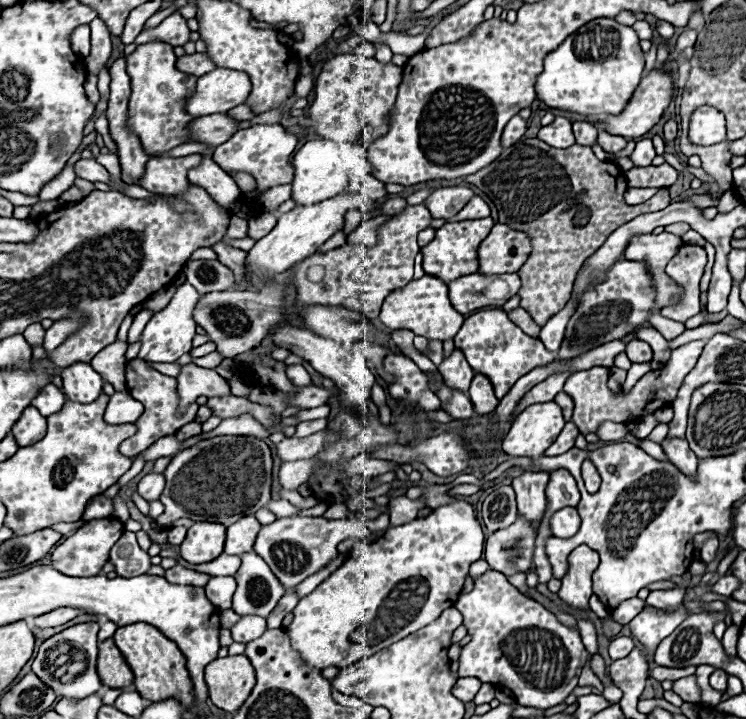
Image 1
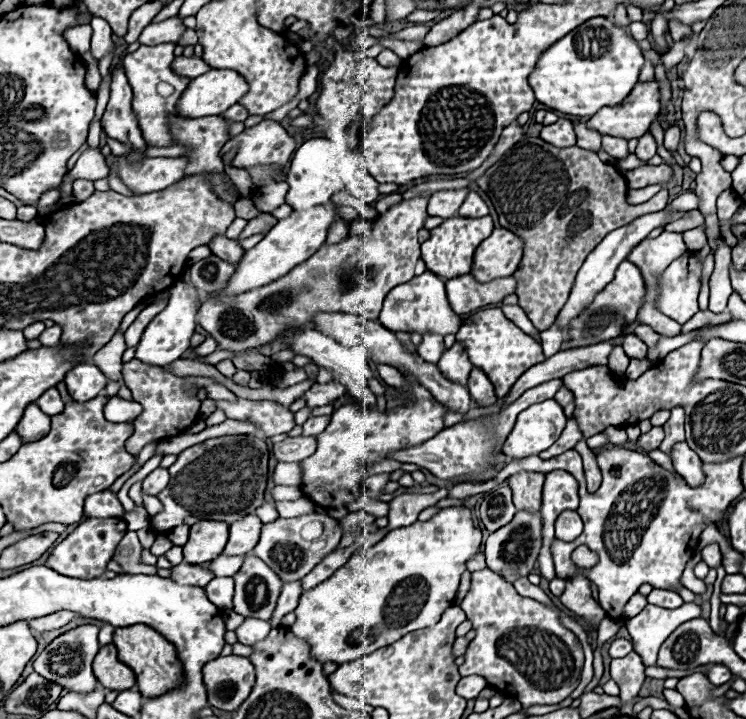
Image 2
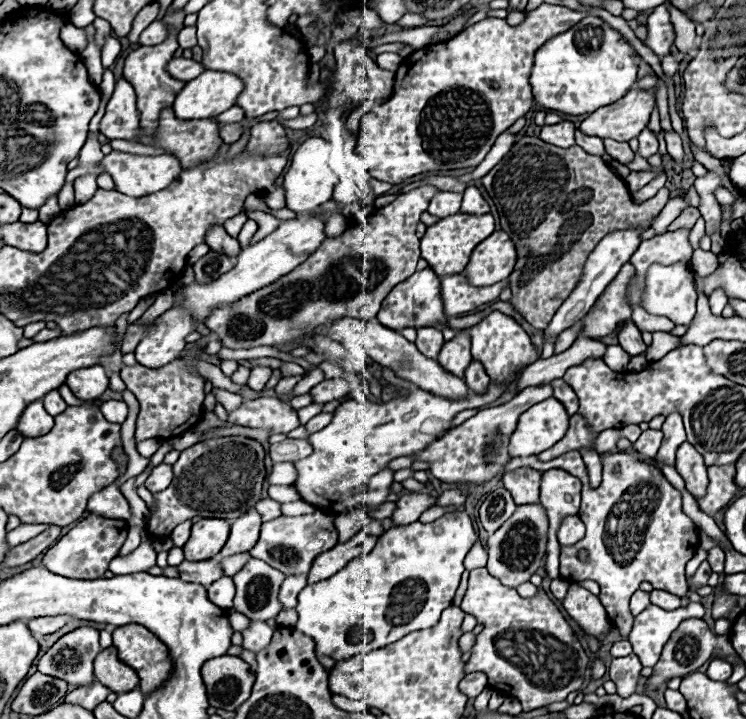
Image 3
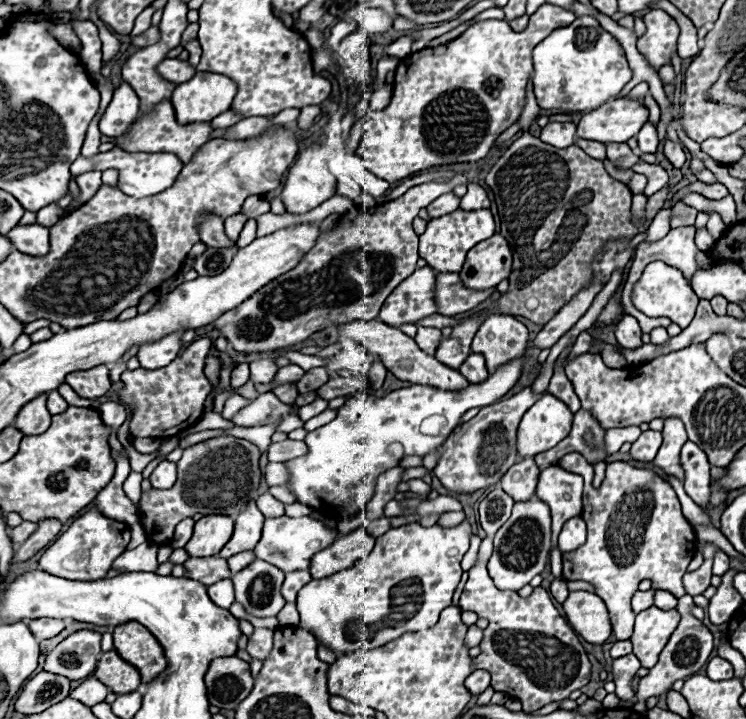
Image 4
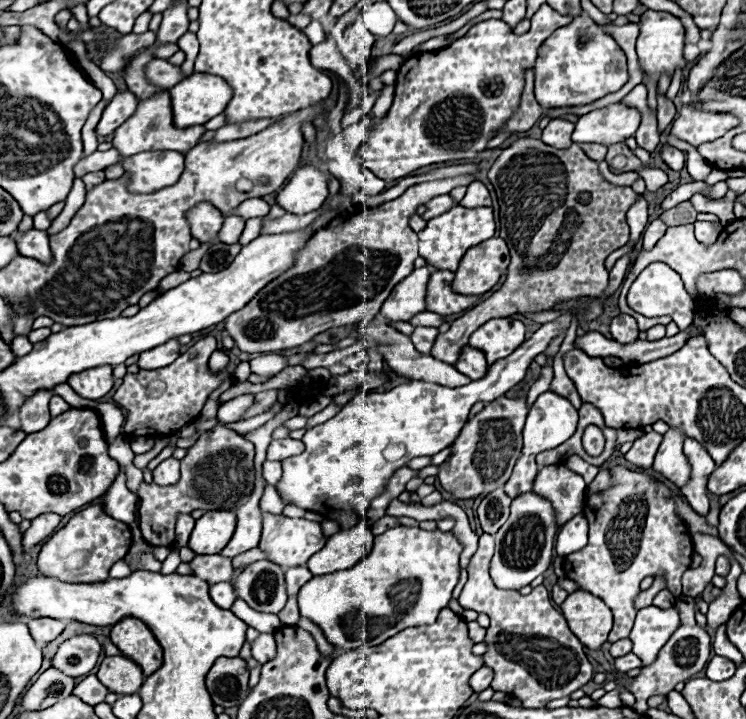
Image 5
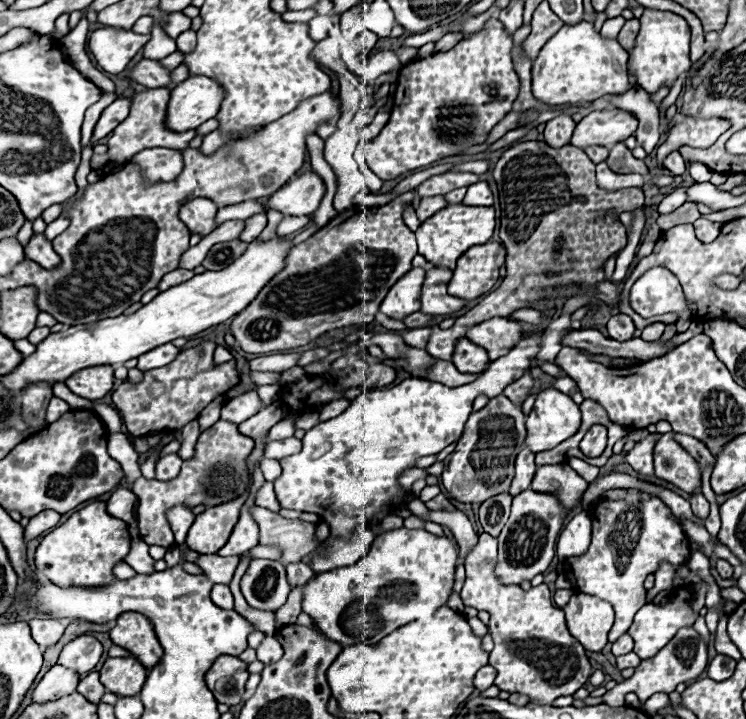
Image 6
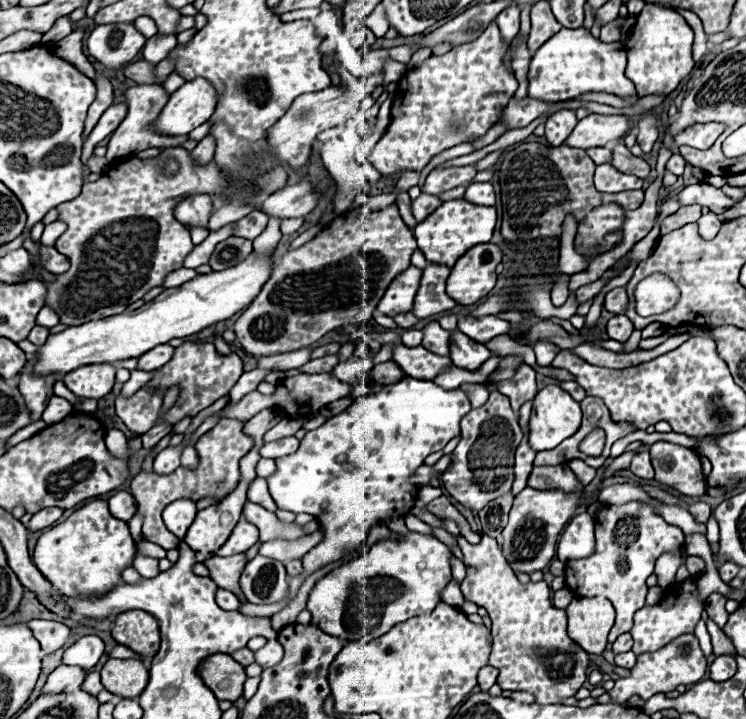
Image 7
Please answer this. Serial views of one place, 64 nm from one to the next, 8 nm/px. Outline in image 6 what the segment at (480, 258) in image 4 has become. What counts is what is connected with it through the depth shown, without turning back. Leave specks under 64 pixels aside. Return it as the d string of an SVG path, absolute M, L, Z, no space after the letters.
M488 242L470 248L460 256L458 266L454 268L454 276L448 284L448 292L452 296L474 300L492 290L498 282L498 270L504 266L506 248L502 242Z

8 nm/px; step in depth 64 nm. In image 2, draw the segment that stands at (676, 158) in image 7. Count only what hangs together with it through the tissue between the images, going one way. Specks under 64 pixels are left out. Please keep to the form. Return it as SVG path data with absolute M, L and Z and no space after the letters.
M670 124L666 128L666 134L664 134L664 146L670 150L670 152L676 152L676 146L680 142L680 128L676 124Z

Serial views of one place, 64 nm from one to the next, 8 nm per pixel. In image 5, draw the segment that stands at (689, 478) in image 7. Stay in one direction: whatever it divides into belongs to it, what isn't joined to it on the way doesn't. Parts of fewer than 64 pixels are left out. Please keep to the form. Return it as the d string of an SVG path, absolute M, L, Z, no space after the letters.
M670 426L670 430L664 434L664 440L662 440L662 444L656 452L654 464L652 464L652 468L656 472L666 476L678 488L682 488L690 478L690 466L682 452L682 444L684 444L684 434L680 432L680 428Z

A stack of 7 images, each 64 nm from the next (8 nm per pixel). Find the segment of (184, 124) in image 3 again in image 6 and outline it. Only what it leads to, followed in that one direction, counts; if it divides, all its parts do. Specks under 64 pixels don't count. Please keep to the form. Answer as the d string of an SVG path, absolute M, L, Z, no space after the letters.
M152 88L140 94L134 94L132 98L132 110L128 118L118 124L118 128L112 132L112 138L108 142L108 154L112 162L126 164L134 154L146 150L146 148L172 148L172 150L184 150L190 146L190 140L196 136L196 130L192 132L168 132L164 128L164 104L168 104L170 90L168 88Z

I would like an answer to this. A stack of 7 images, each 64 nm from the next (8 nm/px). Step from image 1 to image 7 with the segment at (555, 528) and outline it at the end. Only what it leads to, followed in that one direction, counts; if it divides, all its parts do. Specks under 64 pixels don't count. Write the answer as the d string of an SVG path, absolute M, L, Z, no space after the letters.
M576 514L570 524L564 528L556 556L560 562L580 560L594 552L594 518L590 514Z

